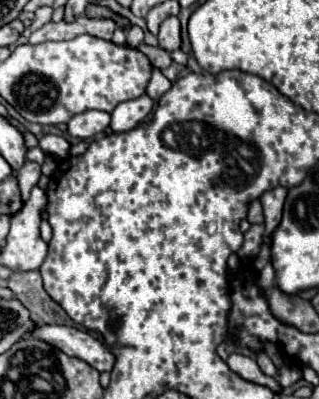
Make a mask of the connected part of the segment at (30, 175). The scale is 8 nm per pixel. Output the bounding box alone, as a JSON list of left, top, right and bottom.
[18,161,40,201]

